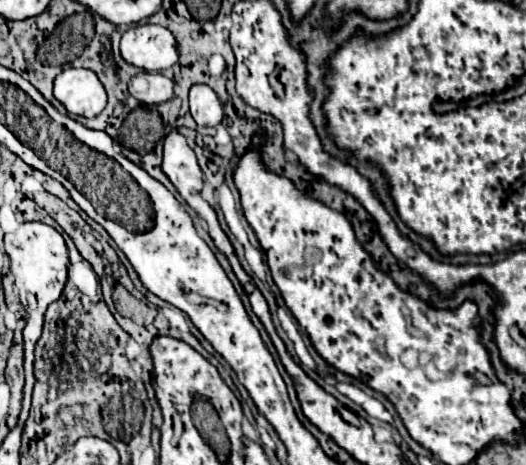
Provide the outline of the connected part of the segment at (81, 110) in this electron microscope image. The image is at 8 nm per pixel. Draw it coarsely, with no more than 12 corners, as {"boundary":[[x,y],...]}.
{"boundary":[[64,67],[54,97],[88,119],[106,107],[106,91],[90,69]]}

